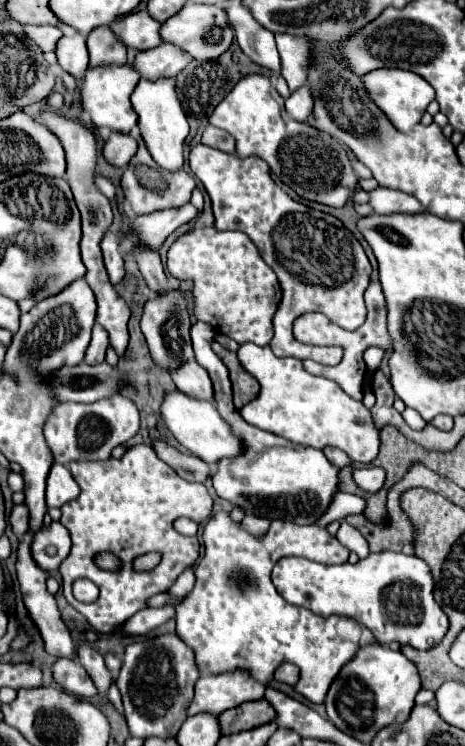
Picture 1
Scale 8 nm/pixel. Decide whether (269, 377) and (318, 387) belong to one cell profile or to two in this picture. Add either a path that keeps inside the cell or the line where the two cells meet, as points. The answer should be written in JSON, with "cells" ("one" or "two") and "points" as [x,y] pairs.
{"cells":"one","points":[[313,392]]}

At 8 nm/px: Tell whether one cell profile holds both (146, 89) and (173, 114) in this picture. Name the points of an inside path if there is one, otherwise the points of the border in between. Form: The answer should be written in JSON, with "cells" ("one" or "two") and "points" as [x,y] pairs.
{"cells":"one","points":[[161,99]]}

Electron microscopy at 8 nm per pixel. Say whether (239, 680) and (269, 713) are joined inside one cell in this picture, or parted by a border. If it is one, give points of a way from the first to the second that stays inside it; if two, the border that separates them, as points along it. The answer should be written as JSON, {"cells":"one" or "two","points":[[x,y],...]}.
{"cells":"two","points":[[219,715],[231,708],[240,706],[243,702],[260,700],[264,697]]}

